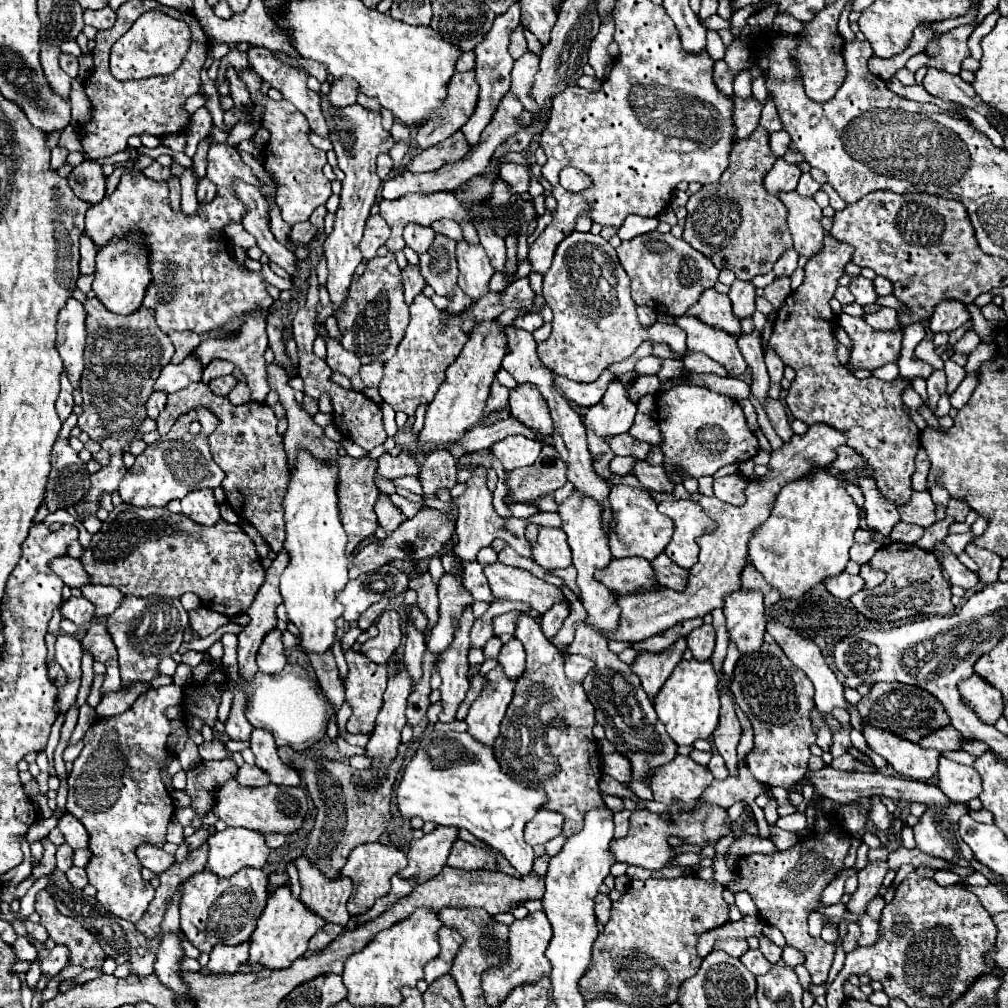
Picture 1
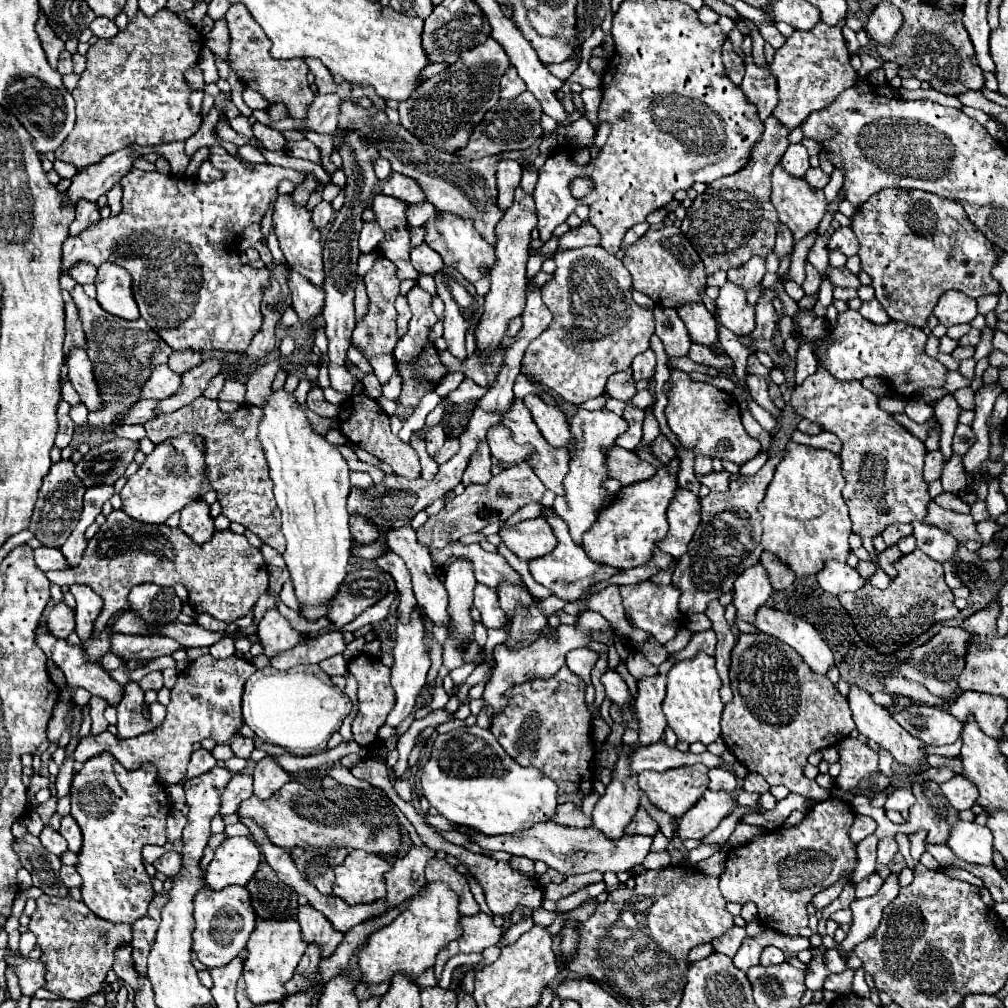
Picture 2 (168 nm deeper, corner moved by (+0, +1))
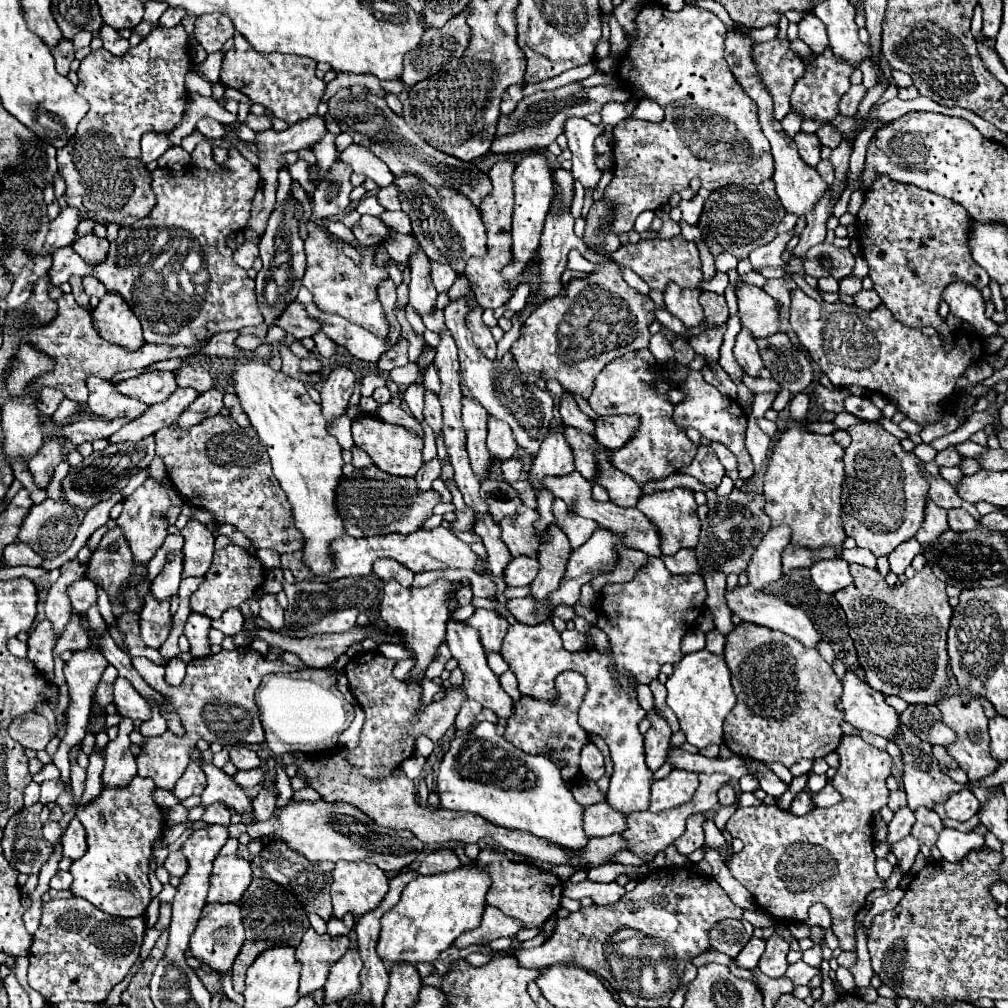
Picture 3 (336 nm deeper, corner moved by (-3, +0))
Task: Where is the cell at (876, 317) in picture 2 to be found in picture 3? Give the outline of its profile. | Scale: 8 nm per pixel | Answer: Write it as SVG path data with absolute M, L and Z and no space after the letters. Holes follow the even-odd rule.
M873 289L871 291L859 291L859 295L855 295L853 299L855 299L855 305L863 311L875 311L881 305L881 299Z

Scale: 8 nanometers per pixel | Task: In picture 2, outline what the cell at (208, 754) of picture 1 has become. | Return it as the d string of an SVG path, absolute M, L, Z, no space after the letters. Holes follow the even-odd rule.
M200 748L200 750L196 750L196 752L192 754L192 758L190 758L190 762L188 762L188 774L186 774L184 780L190 780L190 778L196 778L196 776L202 776L202 774L210 772L214 766L216 766L214 756L212 756L208 750Z

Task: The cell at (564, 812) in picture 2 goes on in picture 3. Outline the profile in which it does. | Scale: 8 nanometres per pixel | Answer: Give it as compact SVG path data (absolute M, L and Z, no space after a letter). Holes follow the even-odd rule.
M595 803L583 811L583 829L589 837L605 837L625 831L625 815L611 811L607 803Z

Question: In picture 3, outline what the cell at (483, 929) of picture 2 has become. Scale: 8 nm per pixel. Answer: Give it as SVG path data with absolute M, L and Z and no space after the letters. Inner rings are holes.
M487 905L483 911L483 919L481 925L473 931L465 931L461 937L455 939L455 947L463 949L469 947L473 943L477 945L487 945L499 937L507 937L507 935L515 935L521 929L521 923L517 919L511 919L507 915L503 915L497 907Z

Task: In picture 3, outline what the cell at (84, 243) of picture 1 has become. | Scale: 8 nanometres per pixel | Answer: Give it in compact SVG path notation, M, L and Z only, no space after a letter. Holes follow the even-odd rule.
M83 277L83 289L87 295L95 295L95 297L103 297L107 293L103 283L95 277Z

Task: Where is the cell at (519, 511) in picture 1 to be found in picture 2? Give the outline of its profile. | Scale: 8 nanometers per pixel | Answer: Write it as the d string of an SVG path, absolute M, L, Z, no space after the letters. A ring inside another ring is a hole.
M550 508L546 510L546 520L548 520L548 524L552 526L556 538L558 538L558 546L556 546L550 554L546 554L544 558L534 558L534 560L528 562L528 564L530 564L530 574L534 576L534 580L540 582L540 584L544 584L548 590L552 590L552 594L556 594L556 596L562 598L562 600L574 602L574 600L578 600L578 596L582 594L584 588L588 588L588 586L592 586L594 582L600 582L600 580L604 580L604 578L610 578L610 576L614 576L614 574L618 572L618 570L610 568L610 566L600 566L600 564L592 562L592 560L586 556L586 552L584 552L580 546L576 546L576 542L572 542L570 534L568 534L568 526L566 526L566 524L562 522L562 518L560 518L556 512L552 512Z

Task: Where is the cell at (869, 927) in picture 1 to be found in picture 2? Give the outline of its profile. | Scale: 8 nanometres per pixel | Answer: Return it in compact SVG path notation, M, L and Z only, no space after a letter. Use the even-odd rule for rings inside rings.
M890 872L878 894L864 900L854 900L850 906L854 914L854 924L850 926L848 936L838 944L838 952L852 952L856 944L864 942L878 928L882 920L882 910L898 896L898 892L898 872Z

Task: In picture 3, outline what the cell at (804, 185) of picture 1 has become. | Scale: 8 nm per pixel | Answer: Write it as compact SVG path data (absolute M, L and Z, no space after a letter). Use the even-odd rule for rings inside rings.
M821 159L815 169L817 169L817 173L821 175L821 179L823 179L825 183L829 183L829 185L833 183L833 179L835 179L835 177L833 177L833 167L831 167L831 163L829 163L827 159Z

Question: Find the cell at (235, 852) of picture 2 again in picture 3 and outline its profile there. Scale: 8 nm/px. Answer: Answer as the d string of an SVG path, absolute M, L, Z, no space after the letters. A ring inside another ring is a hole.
M219 855L213 861L209 903L237 903L253 879L253 863L235 855Z

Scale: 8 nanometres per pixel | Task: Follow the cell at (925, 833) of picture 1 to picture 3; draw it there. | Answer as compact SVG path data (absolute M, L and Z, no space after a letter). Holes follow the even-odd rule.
M899 725L899 729L903 729L903 739L893 739L899 749L903 751L903 763L905 763L905 773L903 773L903 785L905 785L905 793L907 793L907 801L909 801L909 809L915 811L917 807L929 807L933 809L939 803L947 801L947 795L952 792L960 791L964 788L972 790L973 794L980 801L981 806L985 805L988 799L1000 789L1003 790L1002 785L990 787L988 789L970 787L968 784L960 784L951 777L947 777L945 773L941 773L939 763L933 759L931 755L931 745L927 741L921 741L919 737L915 737L907 727Z

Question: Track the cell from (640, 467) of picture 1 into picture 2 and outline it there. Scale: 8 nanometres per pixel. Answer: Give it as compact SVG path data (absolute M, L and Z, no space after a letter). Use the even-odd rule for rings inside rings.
M610 446L604 450L608 454L608 478L618 480L622 486L630 486L642 480L650 480L656 474L656 468L640 460L634 452L620 446Z

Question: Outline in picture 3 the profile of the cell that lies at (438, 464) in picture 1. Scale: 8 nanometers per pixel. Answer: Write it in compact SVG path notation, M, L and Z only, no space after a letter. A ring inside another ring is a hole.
M427 391L425 393L425 421L427 425L433 429L435 437L441 433L441 427L443 427L443 421L441 421L441 403L437 399L437 395L433 391Z

